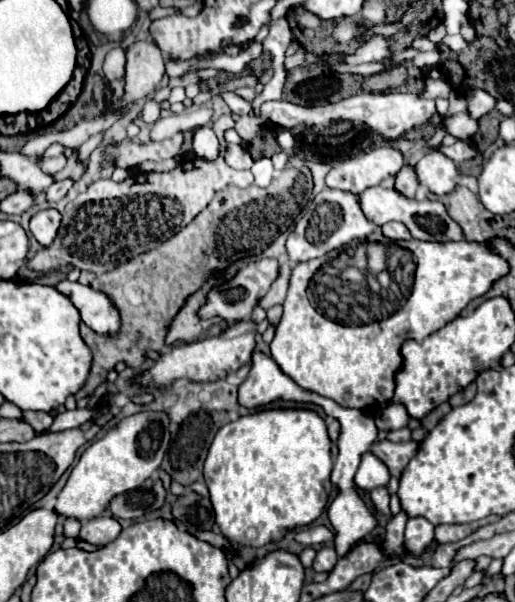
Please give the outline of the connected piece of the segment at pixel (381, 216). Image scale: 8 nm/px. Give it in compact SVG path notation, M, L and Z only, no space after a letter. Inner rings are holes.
M372 186L360 194L360 206L368 220L374 224L382 226L390 220L402 222L408 226L412 238L422 240L422 242L460 242L464 240L462 228L448 216L446 208L438 200L410 200L404 194L396 192L396 188L382 188L382 186Z

